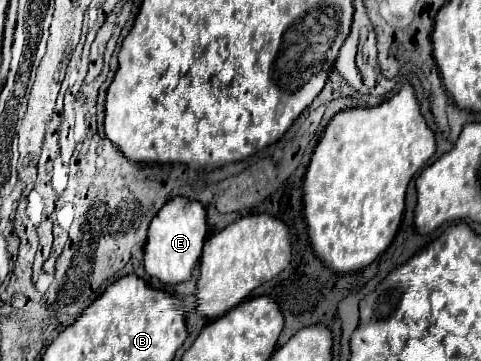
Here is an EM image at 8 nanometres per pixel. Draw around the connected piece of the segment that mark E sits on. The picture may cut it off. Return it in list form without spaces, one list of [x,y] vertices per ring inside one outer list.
[[[183,196],[171,198],[153,218],[145,244],[145,272],[165,284],[181,284],[191,278],[207,238],[207,212],[201,202]]]

